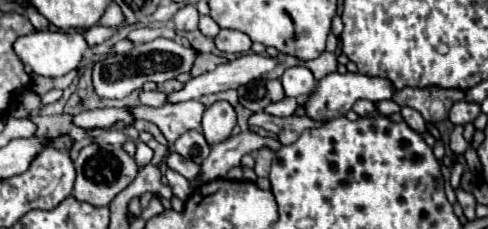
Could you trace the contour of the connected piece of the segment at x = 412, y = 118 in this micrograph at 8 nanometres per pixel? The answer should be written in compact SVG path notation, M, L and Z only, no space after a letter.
M403 106L403 108L401 108L401 114L403 114L405 122L407 122L415 132L427 130L427 128L425 128L425 120L423 120L423 116L421 116L417 110L413 110L413 108L409 108L409 106Z

